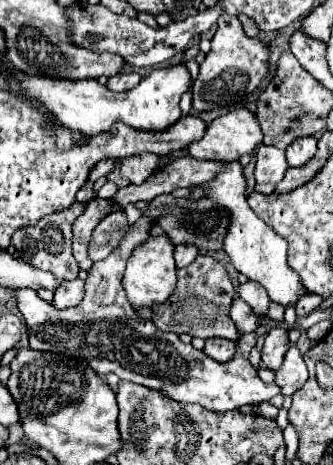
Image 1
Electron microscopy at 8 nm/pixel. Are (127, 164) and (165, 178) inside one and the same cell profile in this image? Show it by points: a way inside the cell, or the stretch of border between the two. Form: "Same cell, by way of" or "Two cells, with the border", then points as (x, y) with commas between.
Two cells, with the border (130, 184), (141, 185), (144, 181), (146, 181), (148, 177), (150, 177), (151, 174), (158, 172), (158, 169), (162, 168), (166, 164), (166, 161)

